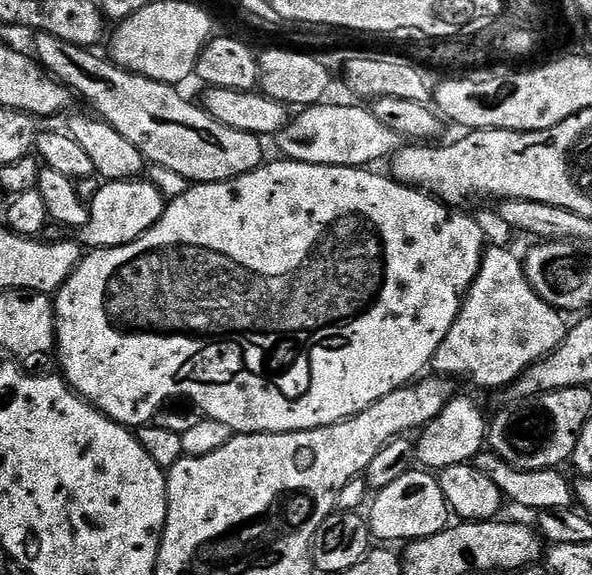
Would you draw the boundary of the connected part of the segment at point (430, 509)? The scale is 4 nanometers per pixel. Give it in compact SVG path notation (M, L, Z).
M414 469L399 477L399 481L391 481L391 485L380 488L372 496L367 518L369 533L374 540L385 545L397 545L400 539L426 539L444 531L450 526L451 512L447 497L443 497L440 478L428 470Z

